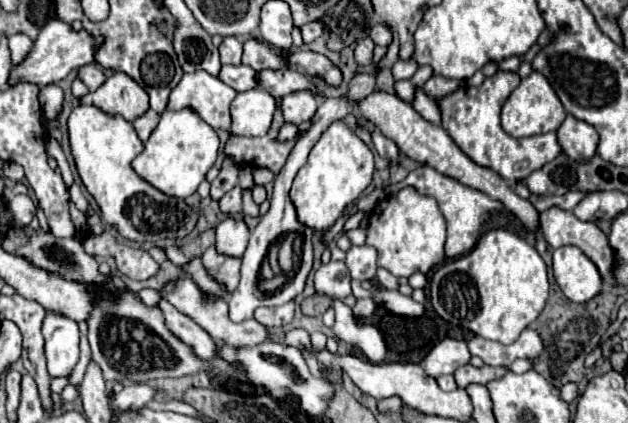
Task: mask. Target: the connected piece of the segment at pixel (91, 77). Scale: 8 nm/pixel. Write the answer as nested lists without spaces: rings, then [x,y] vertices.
[[[89,64],[89,66],[79,68],[79,78],[87,84],[89,90],[97,90],[107,80],[105,72],[97,64]]]

